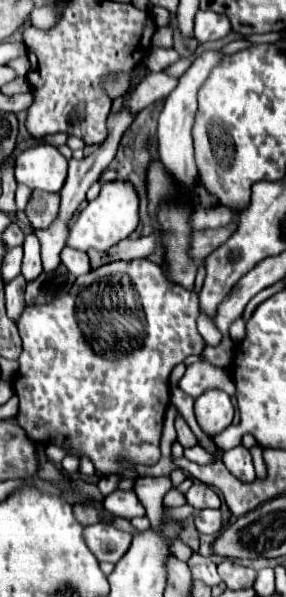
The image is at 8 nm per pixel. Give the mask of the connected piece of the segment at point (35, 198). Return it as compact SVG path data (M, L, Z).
M35 189L29 197L25 213L35 229L47 229L59 213L59 193L47 193Z

